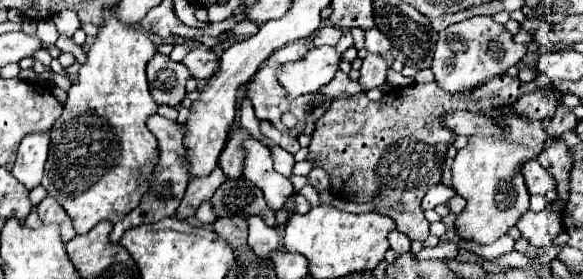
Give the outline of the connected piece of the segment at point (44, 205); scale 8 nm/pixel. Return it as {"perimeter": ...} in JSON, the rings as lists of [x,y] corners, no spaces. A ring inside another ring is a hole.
{"perimeter":[[[45,197],[41,201],[41,205],[37,207],[37,213],[43,223],[57,223],[61,227],[61,241],[63,243],[69,243],[69,239],[73,239],[77,235],[71,225],[69,215],[63,211],[63,207],[59,207],[59,203],[53,197],[51,199]]]}

